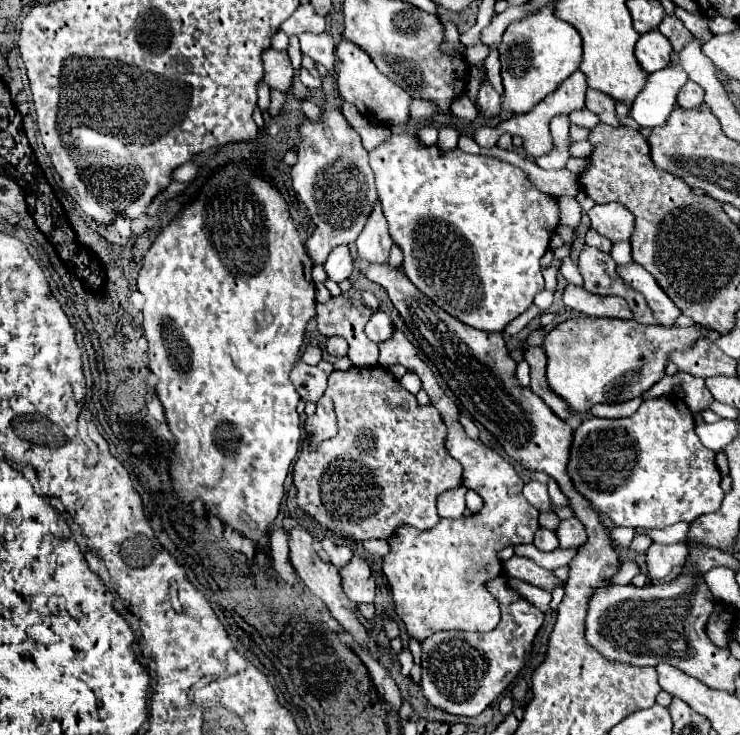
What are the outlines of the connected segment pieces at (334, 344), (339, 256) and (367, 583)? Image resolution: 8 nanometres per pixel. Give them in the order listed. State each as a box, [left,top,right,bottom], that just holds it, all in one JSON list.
[[326,338,348,356],[324,244,354,282],[340,556,376,604]]

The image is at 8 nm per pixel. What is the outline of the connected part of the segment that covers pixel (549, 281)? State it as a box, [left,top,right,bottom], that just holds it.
[542,266,560,292]

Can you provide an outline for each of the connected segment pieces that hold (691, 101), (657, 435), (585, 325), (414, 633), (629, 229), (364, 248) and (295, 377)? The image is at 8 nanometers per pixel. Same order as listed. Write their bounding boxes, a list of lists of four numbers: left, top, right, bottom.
[[678,80,704,108],[566,394,724,530],[544,318,712,412],[378,328,540,642],[590,202,634,242],[356,202,392,264],[290,360,334,404]]

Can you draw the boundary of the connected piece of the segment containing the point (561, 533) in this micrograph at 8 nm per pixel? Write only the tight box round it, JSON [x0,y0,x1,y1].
[556,518,588,548]

